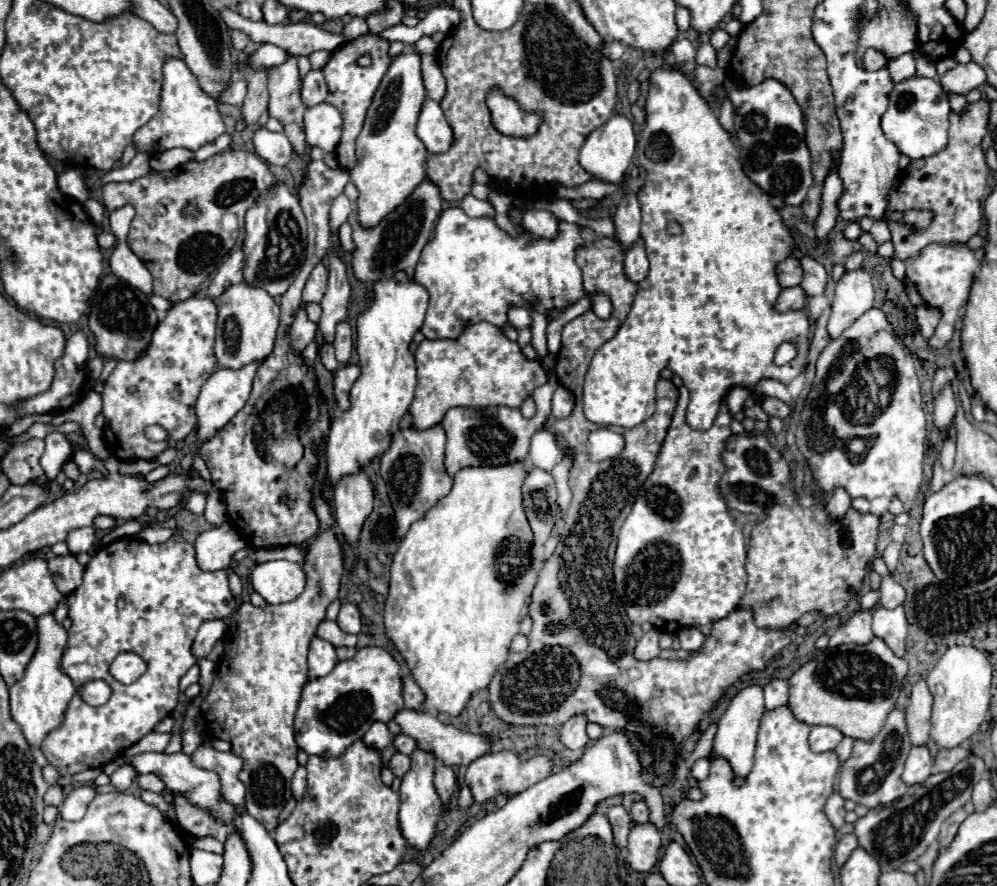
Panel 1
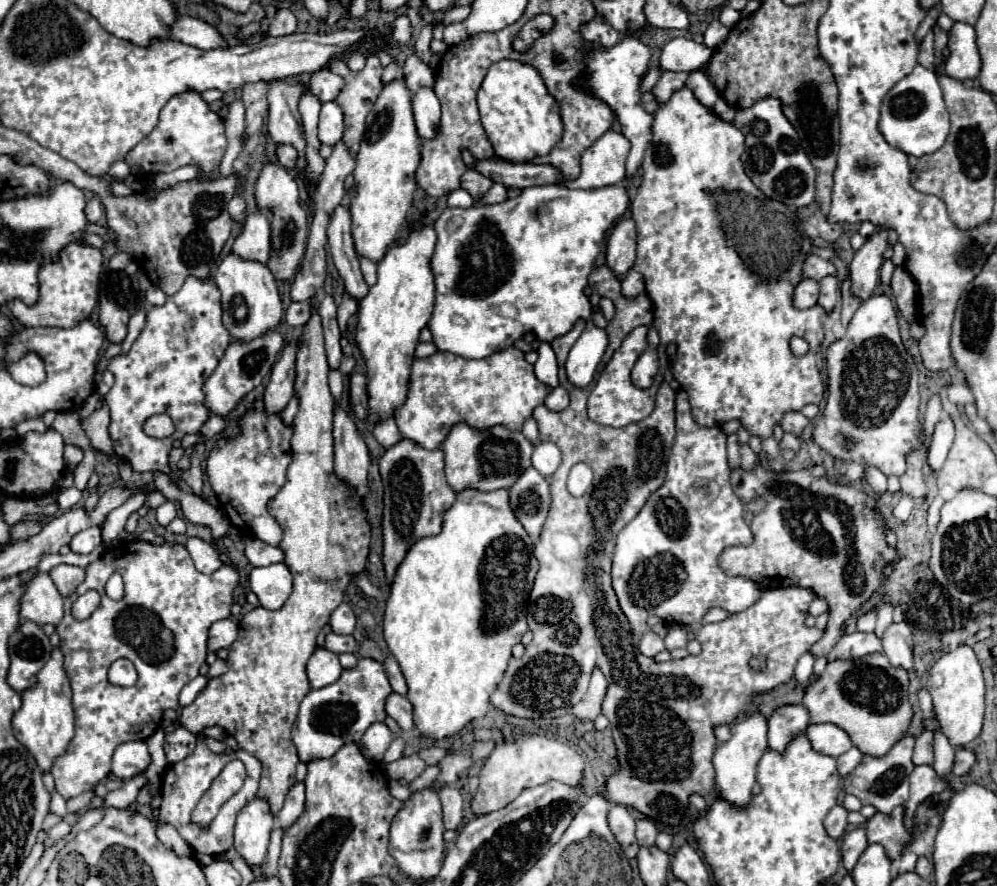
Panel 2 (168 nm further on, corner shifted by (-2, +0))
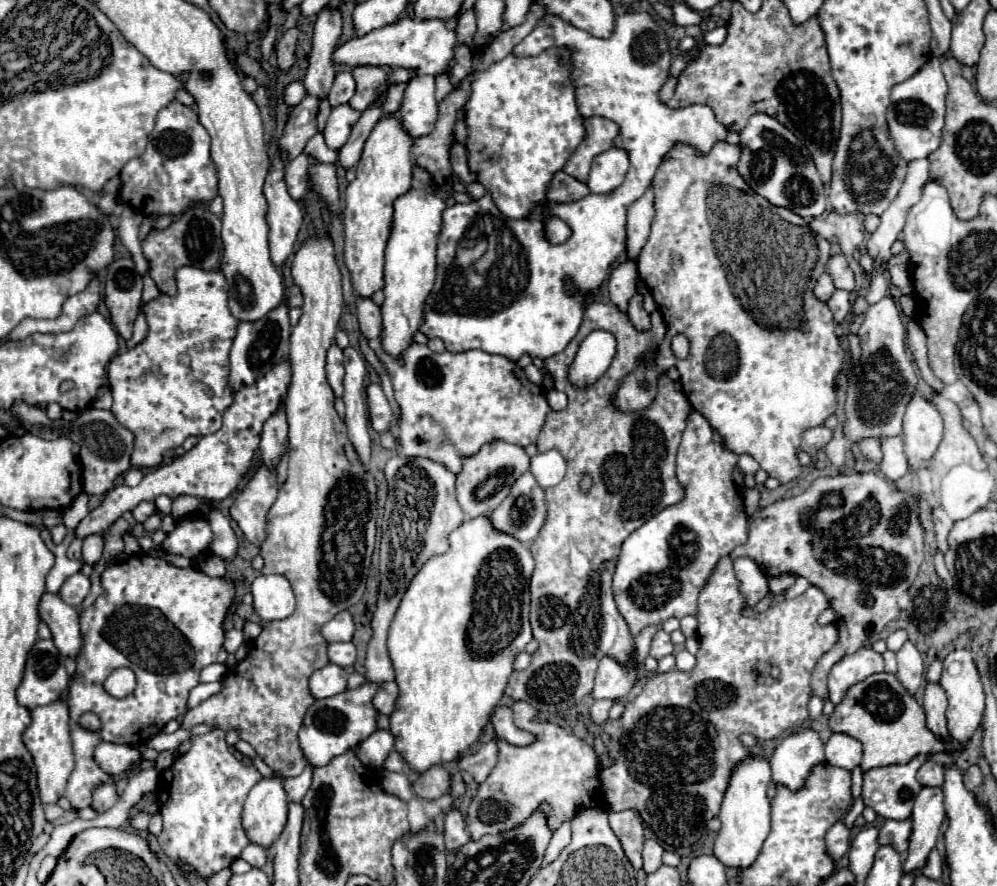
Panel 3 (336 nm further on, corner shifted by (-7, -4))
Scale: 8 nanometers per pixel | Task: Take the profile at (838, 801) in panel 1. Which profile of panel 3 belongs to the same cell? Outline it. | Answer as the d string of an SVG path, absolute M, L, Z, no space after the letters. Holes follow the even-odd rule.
M837 821L829 831L827 831L827 851L829 855L837 861L841 859L847 849L849 849L849 837L851 837L851 829L843 823L843 821Z

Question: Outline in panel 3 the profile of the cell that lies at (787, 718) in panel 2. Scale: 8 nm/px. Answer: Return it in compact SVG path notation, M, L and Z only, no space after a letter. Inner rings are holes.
M811 727L799 729L775 747L769 761L773 781L797 791L805 783L811 767L819 761L823 761L823 741L819 733Z

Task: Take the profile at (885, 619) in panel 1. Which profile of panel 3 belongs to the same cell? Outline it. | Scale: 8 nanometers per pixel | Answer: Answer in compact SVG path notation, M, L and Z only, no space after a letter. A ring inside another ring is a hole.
M905 641L897 651L897 679L909 693L915 693L923 685L923 659L911 641Z

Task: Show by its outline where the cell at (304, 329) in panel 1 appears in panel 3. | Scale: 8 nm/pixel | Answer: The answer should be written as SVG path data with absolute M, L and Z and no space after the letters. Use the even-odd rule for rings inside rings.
M281 403L279 411L275 411L263 425L261 433L261 457L269 469L275 469L279 457L287 447L287 417L285 417L285 403Z

